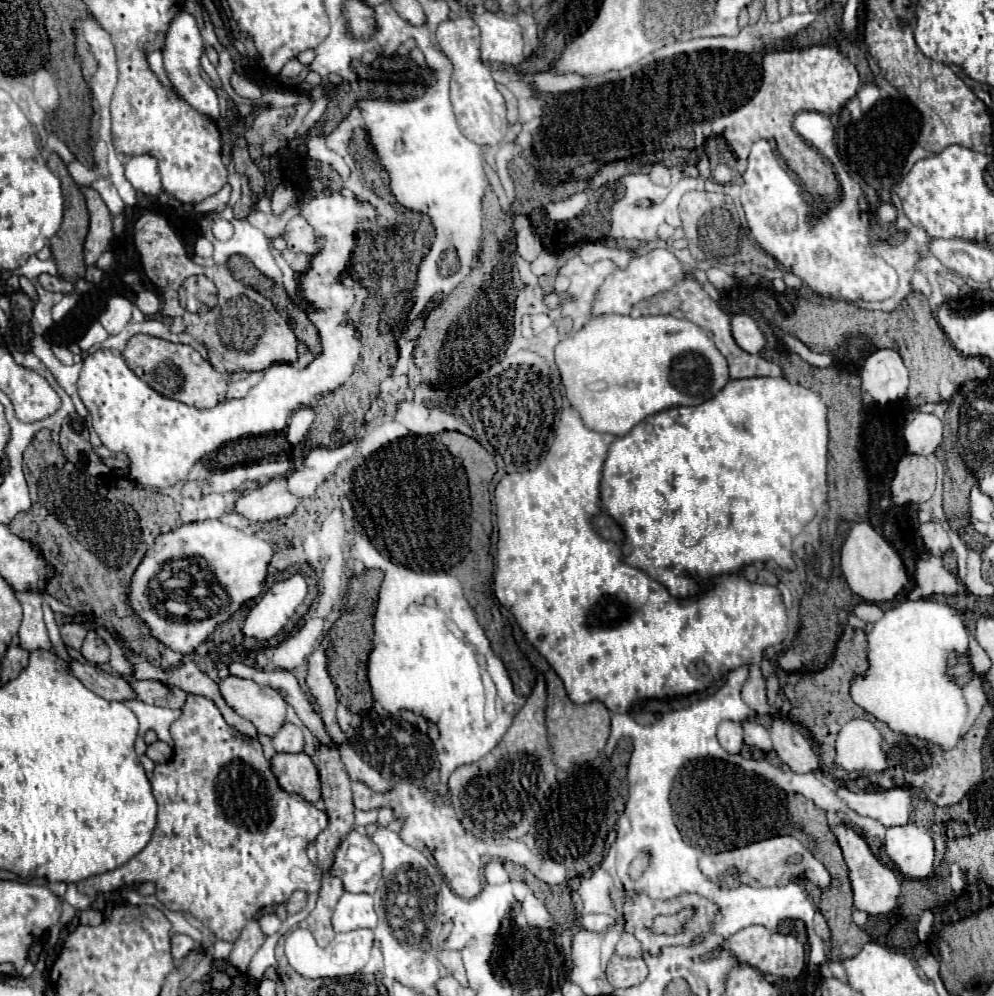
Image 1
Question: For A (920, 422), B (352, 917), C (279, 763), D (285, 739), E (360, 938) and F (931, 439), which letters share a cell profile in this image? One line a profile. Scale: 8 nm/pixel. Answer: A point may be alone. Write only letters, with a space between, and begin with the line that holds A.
A F
B
C
D
E

